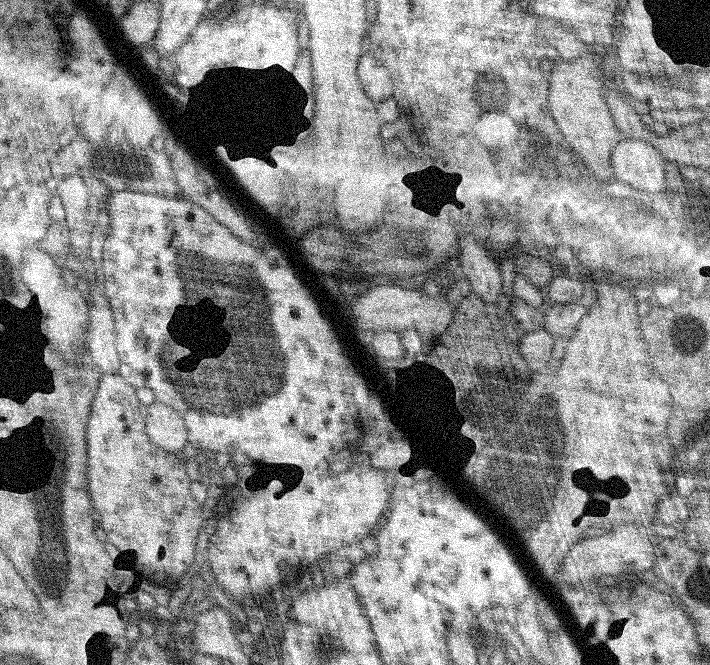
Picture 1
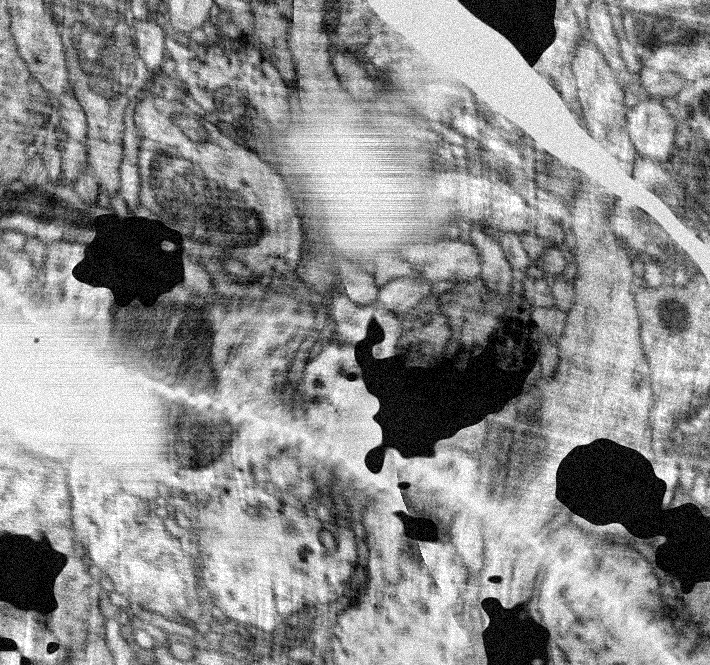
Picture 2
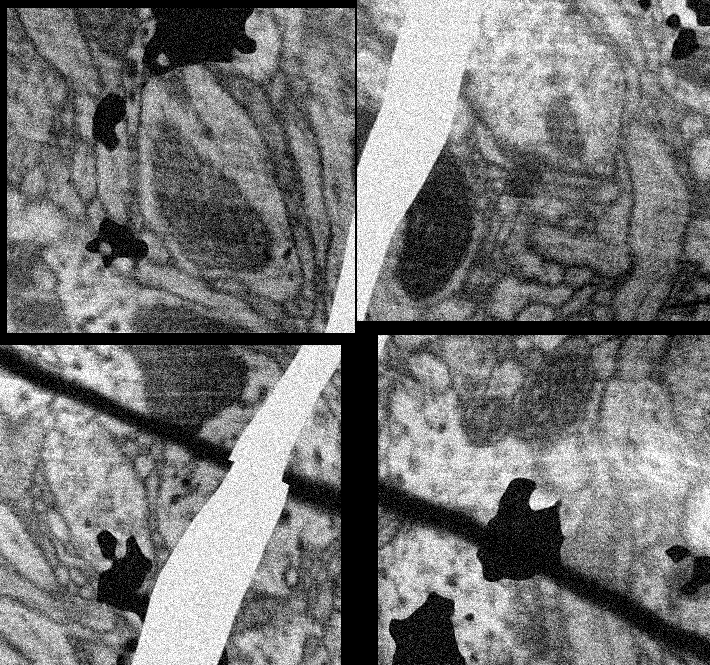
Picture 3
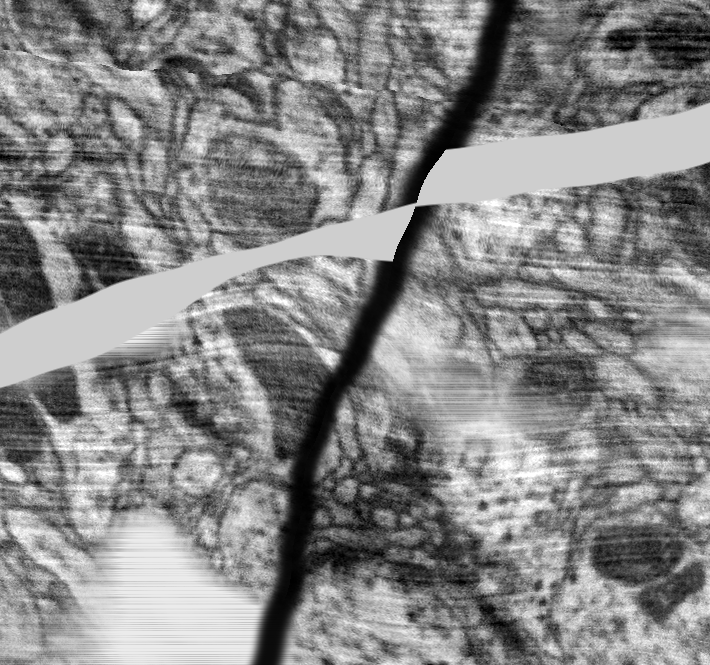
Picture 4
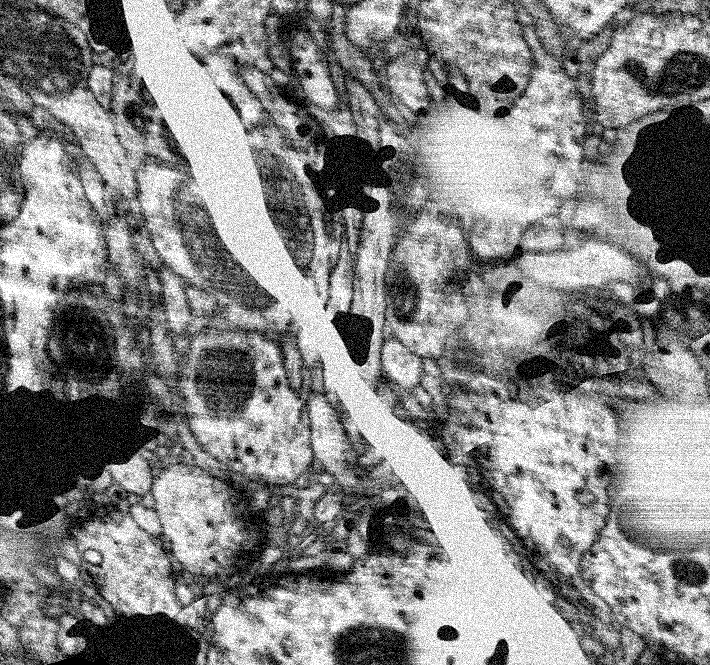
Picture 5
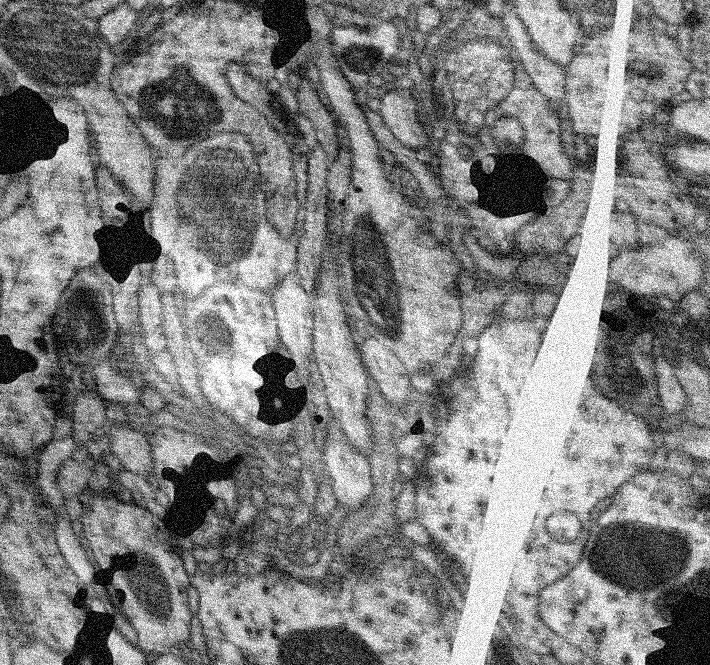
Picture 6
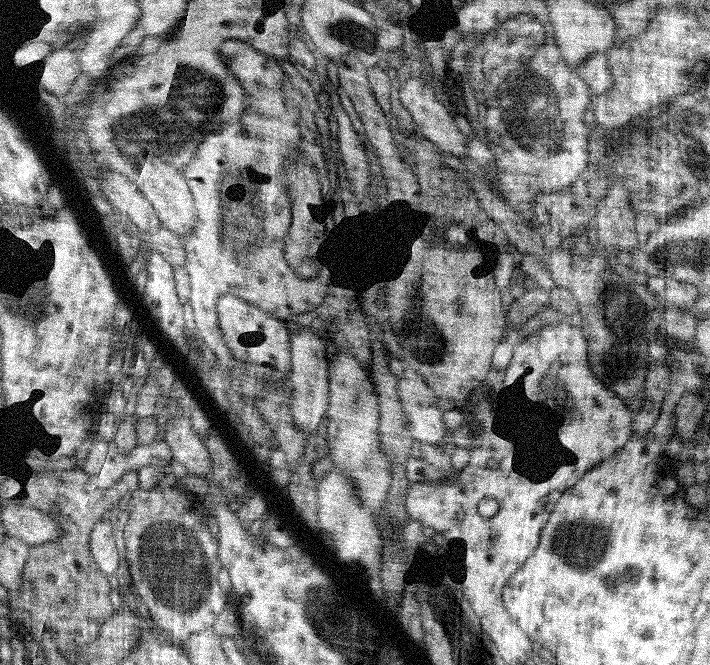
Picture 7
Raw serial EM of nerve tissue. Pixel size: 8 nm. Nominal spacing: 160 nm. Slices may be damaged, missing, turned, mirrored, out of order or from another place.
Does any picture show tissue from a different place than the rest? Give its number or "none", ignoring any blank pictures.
none

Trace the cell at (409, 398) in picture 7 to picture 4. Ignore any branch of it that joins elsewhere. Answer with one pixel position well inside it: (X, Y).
(382, 349)

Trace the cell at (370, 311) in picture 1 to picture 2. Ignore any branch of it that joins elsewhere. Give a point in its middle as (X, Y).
(447, 260)

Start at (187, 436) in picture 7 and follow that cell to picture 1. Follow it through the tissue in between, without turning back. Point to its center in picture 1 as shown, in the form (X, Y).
(166, 428)

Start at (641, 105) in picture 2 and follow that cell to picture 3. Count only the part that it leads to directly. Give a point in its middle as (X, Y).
(709, 154)

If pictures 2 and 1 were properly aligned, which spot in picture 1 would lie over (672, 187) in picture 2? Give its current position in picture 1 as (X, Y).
(664, 219)

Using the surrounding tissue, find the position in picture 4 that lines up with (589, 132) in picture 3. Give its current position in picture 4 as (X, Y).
(499, 98)

